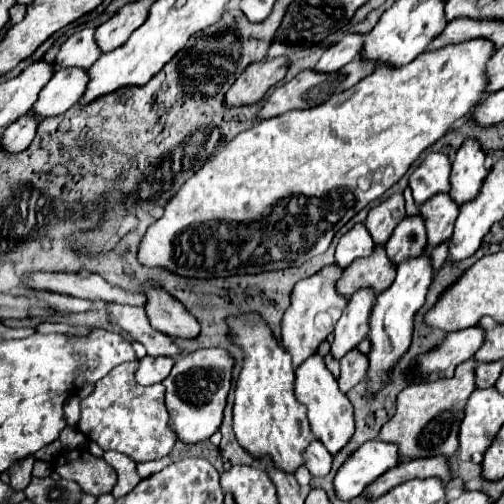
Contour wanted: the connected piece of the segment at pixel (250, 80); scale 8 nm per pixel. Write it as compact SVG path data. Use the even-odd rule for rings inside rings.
M288 57L262 59L258 63L248 65L246 71L234 81L230 91L226 93L224 107L234 109L258 103L268 93L270 87L284 79L288 65L290 65Z

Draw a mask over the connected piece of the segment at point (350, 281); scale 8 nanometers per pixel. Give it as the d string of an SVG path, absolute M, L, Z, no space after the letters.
M376 245L374 255L368 255L366 259L356 259L350 267L344 269L340 281L338 281L338 291L350 299L352 293L360 287L372 287L376 293L382 293L388 289L394 281L396 267L390 263L390 257L386 255L384 245Z

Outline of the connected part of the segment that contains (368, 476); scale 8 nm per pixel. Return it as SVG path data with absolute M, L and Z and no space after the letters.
M366 441L358 451L354 451L344 465L334 475L334 491L340 501L352 501L364 487L378 475L398 465L398 449L394 443Z

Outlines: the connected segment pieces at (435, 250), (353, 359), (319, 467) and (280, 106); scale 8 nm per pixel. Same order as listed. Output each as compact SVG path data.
M448 241L446 243L440 243L438 247L432 247L430 249L430 259L432 259L434 271L438 271L442 267L442 263L446 261L446 247L448 247Z
M358 349L348 351L342 359L340 359L340 389L344 393L348 393L354 385L358 385L362 379L366 379L368 373L368 359L364 353L360 353Z
M312 439L312 443L306 447L306 469L316 477L324 477L330 471L330 465L332 455L326 451L326 447L322 447L322 443L318 443L318 439Z
M356 57L354 61L350 61L346 67L342 67L340 71L334 71L334 73L318 73L314 69L306 69L306 71L300 71L292 81L288 81L286 85L278 87L266 101L266 105L262 107L260 111L260 119L270 119L270 117L276 117L276 115L282 115L286 111L292 111L292 109L308 109L308 107L316 107L320 103L324 103L330 95L336 95L336 93L342 93L346 89L350 89L352 85L356 85L358 81L362 81L366 75L370 75L374 71L374 67L378 65L378 61L374 59L364 59L364 57Z

